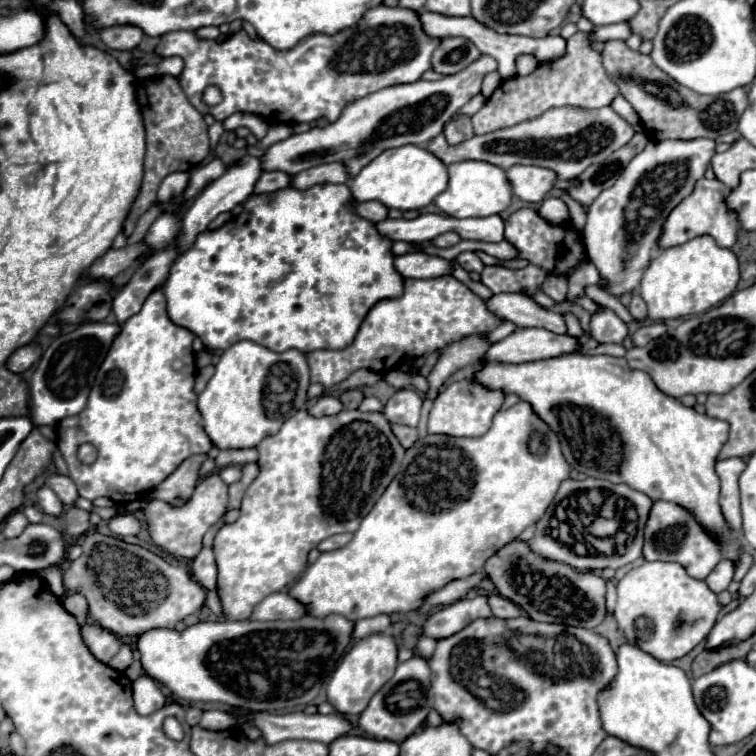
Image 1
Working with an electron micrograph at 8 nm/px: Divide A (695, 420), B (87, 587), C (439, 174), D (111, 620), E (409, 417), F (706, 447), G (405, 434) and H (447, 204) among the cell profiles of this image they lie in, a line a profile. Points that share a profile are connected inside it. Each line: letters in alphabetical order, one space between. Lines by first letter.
A F
B D
C
E
G
H

